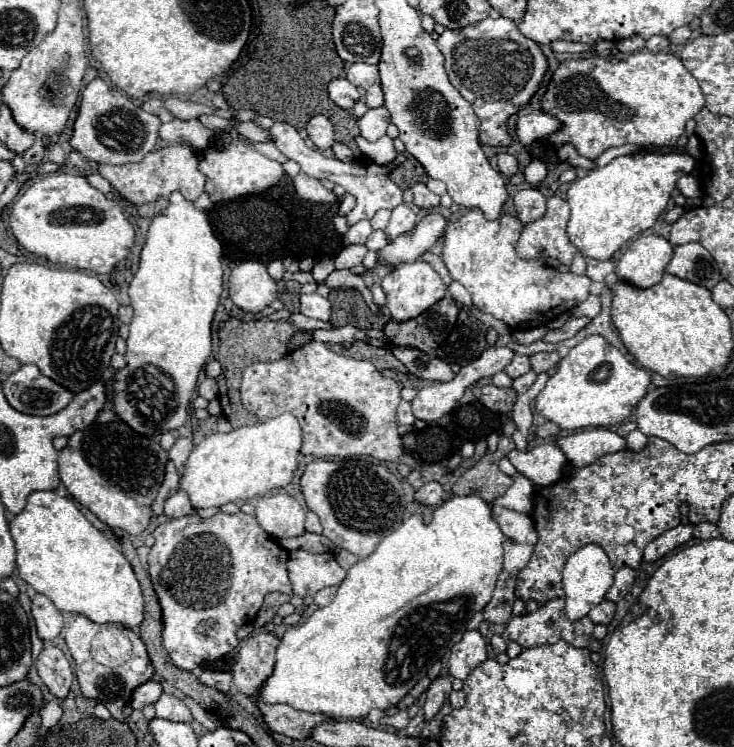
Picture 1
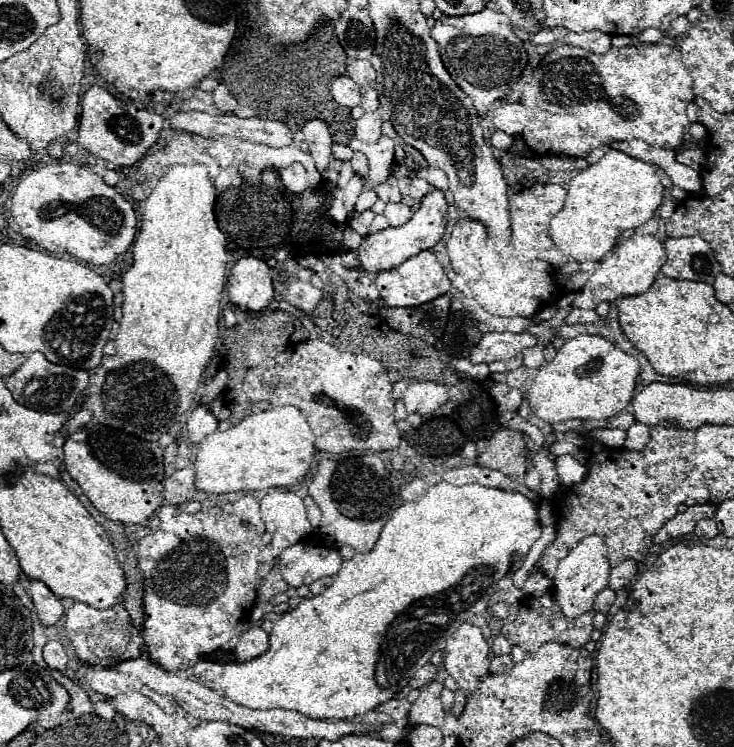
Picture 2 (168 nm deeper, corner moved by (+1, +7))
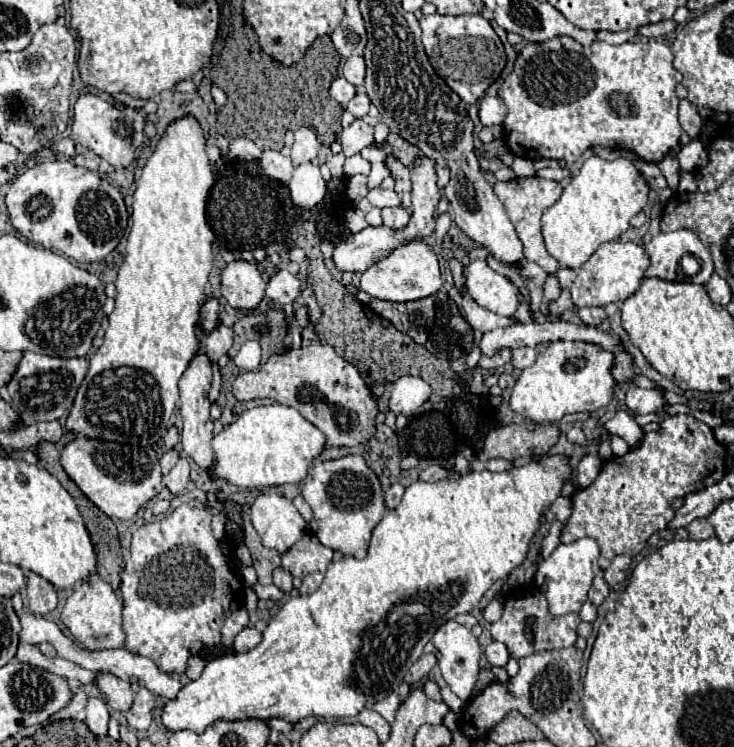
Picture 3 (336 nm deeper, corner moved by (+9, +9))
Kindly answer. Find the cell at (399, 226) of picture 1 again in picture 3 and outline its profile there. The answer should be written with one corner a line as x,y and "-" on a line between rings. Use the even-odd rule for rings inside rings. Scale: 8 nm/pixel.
386,207
386,209
382,209
382,219
384,219
384,225
386,227
400,229
400,227
404,227
408,223
410,215
402,207

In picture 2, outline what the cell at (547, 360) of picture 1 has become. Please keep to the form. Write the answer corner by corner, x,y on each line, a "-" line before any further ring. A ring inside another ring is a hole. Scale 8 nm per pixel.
536,343
534,347
530,347
530,349
524,351
524,365
526,367
540,369
542,361
544,361
544,345
542,343

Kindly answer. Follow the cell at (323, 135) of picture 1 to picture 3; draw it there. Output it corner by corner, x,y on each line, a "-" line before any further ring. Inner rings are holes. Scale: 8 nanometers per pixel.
300,127
294,135
296,135
296,141
292,145
292,163
300,165
306,161
314,161
320,149
316,133
310,127

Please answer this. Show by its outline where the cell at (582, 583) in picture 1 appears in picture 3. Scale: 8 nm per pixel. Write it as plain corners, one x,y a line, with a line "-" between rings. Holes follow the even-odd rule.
584,537
584,539
578,539
570,545
558,545
552,555
548,559
544,559
540,565
538,565
538,571
536,571
536,585
542,587
546,599
548,599
548,607
550,607
550,613
552,615
568,615
572,611
580,611
580,607
584,605
586,601
586,595
588,595
588,589
592,587
592,579
599,571
598,566
598,553
599,547
596,545
594,539
590,537

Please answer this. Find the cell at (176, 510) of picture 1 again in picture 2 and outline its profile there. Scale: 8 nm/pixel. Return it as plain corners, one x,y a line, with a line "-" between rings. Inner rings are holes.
190,467
182,469
182,471
174,471
170,477
166,477
164,481
164,499
178,507
186,501
192,501
196,495
196,487
194,487
194,471

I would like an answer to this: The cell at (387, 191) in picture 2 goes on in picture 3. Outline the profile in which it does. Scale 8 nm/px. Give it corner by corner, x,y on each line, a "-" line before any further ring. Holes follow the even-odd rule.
370,189
370,193
368,193
368,199
370,199
370,203
374,205
374,207
400,207
400,199
398,199
398,195
394,193
394,191
390,191
390,189

